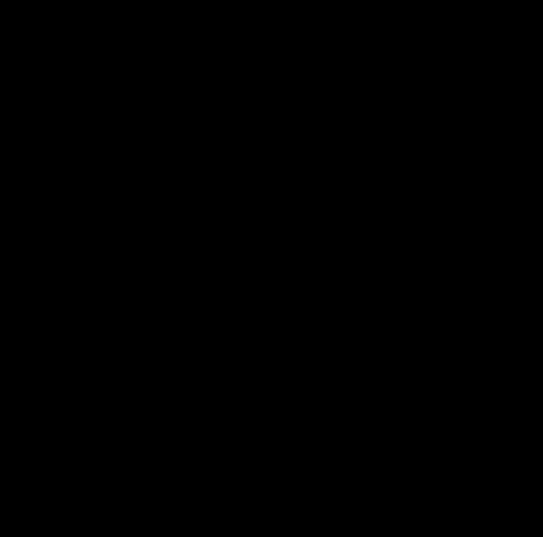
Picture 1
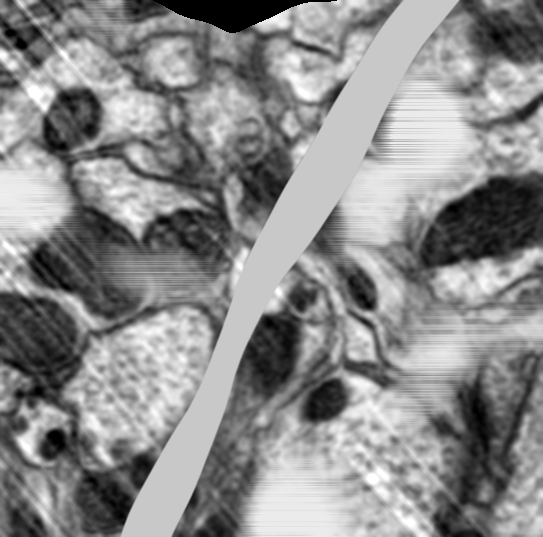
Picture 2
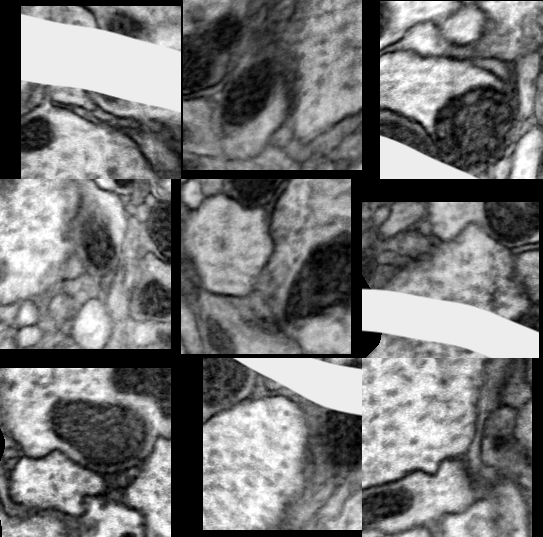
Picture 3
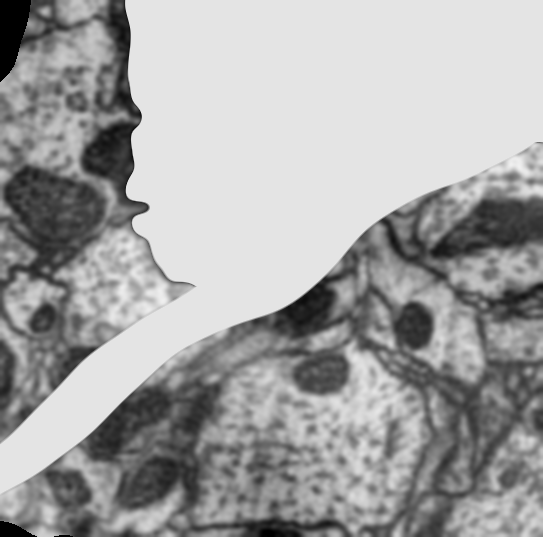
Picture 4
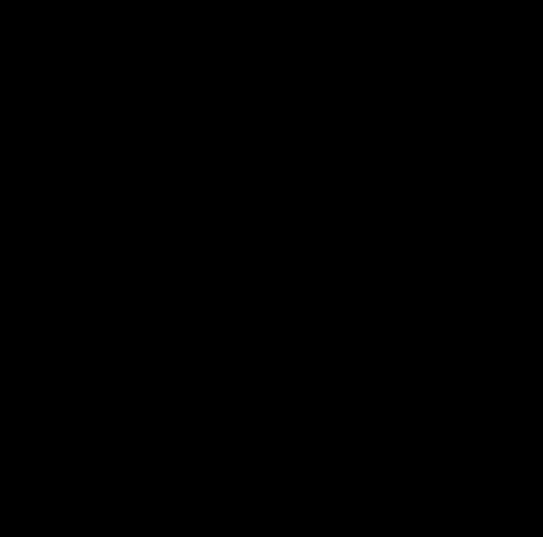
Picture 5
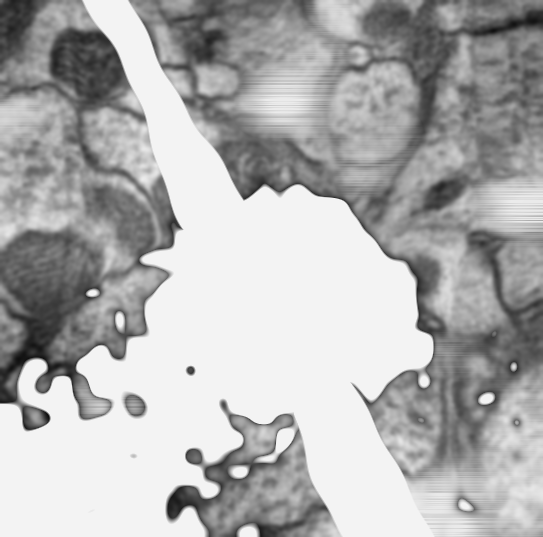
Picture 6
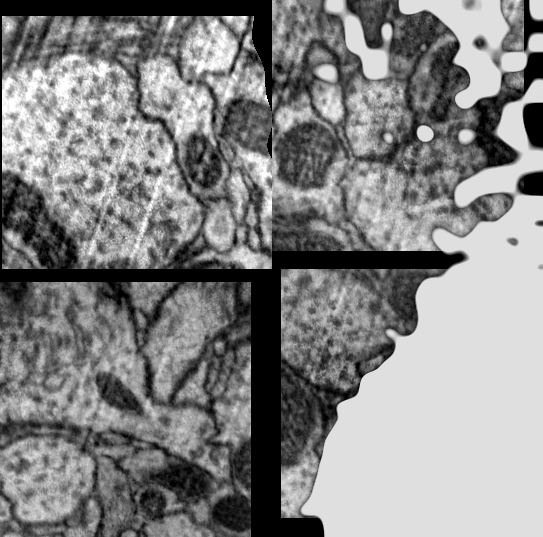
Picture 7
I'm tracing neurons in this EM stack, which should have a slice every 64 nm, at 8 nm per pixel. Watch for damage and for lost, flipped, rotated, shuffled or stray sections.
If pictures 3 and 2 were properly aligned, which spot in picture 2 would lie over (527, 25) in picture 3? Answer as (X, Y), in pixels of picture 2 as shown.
(229, 153)

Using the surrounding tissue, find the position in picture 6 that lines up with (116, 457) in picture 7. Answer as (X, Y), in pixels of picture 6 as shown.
(359, 190)

